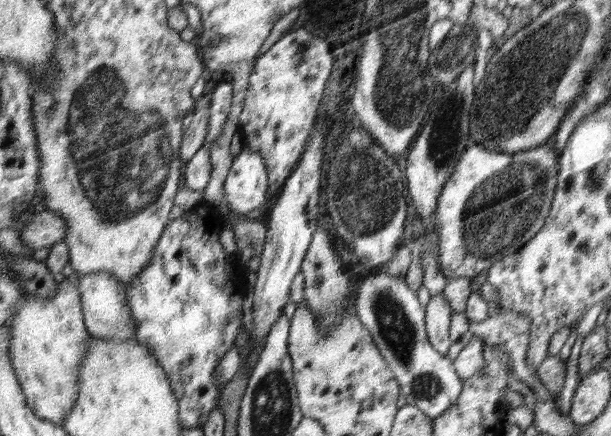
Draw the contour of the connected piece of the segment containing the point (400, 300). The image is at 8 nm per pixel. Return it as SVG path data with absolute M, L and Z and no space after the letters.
M385 269L372 272L362 280L353 294L355 315L371 333L375 346L392 368L395 378L402 384L407 404L420 408L432 419L445 414L462 393L465 383L448 358L425 343L425 309L419 305L415 293L407 287L405 278L391 276Z

